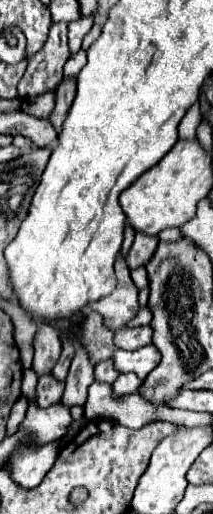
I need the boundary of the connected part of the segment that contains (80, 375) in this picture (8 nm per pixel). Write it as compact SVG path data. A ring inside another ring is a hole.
M78 348L76 356L72 360L72 366L68 370L68 376L66 376L66 390L62 396L62 404L84 406L86 392L92 382L94 382L94 366L90 364L88 354L82 348Z

